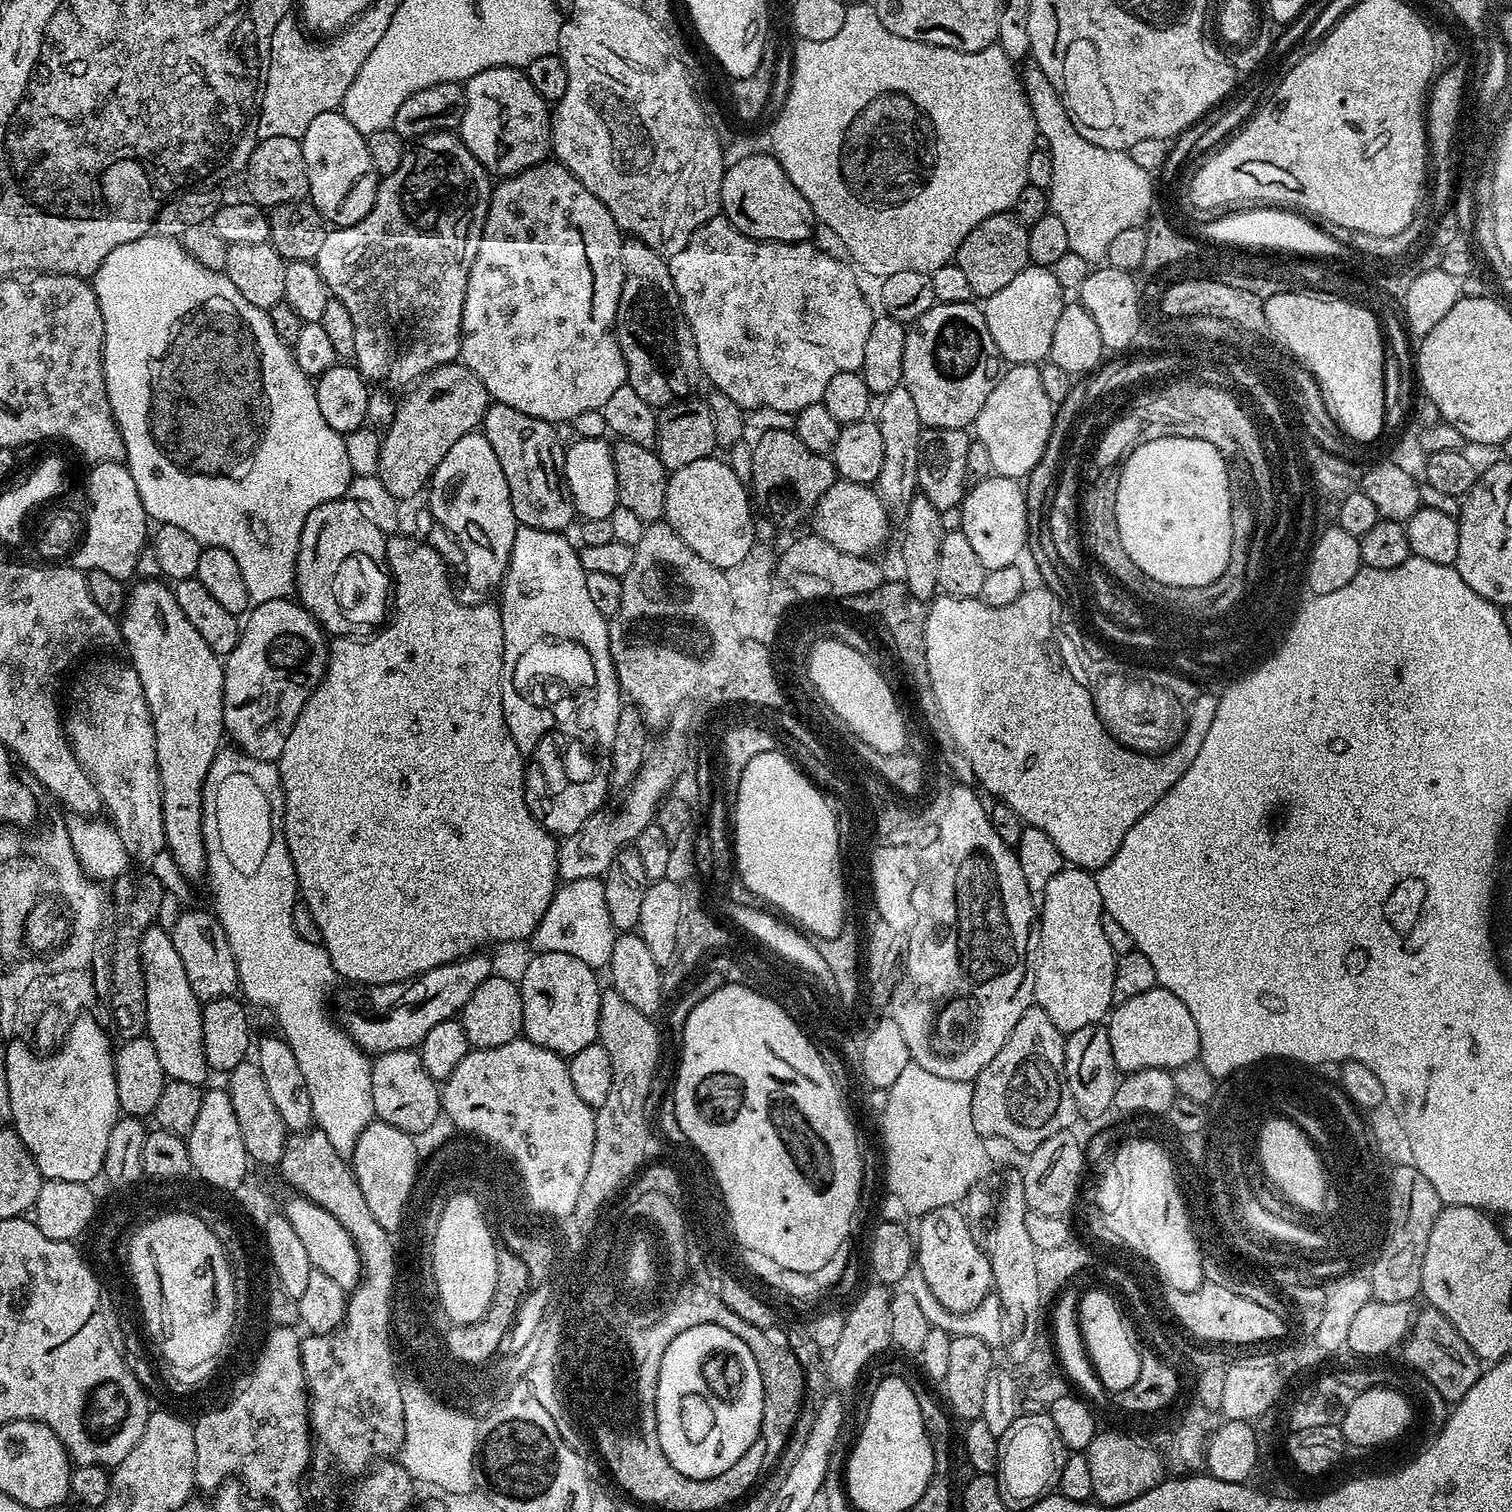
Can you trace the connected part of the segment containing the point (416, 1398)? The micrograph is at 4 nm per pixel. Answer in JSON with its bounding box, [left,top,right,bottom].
[398,1383,476,1497]

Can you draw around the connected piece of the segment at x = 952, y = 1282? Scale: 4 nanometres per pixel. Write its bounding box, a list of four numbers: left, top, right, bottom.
[914,1207,993,1312]

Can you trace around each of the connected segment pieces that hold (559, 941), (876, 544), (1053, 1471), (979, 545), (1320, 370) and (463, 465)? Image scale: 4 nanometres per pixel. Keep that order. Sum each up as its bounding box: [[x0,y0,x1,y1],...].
[[530,878,617,970],[815,479,888,557],[998,1410,1070,1501],[958,476,1028,568],[1268,290,1386,444],[426,431,518,592]]

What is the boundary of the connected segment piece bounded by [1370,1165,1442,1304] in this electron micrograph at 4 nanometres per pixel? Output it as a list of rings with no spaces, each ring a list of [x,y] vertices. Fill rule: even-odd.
[[[1400,1165],[1392,1184],[1392,1240],[1376,1264],[1376,1272],[1370,1276],[1372,1295],[1382,1302],[1408,1304],[1421,1295],[1422,1258],[1426,1258],[1426,1242],[1430,1242],[1430,1230],[1441,1210],[1441,1202],[1434,1186],[1422,1178],[1415,1167]]]

